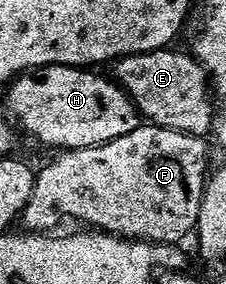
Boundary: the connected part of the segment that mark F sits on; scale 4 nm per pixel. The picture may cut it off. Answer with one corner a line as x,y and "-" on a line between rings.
141,125
137,129
133,129
133,133
127,134
126,137
117,137
105,145
56,154
56,159
48,167
42,168
40,166
38,168
35,176
33,197
29,197
29,205
25,205
23,210
22,226
27,226
24,228
31,233
51,233
56,230
54,227
58,225
59,218
72,219
75,223
83,223
79,225
82,225
84,228
105,231
108,235
118,235
124,239
149,243
166,243
168,245
182,244
182,239
194,232
197,225
197,217
201,213
201,197
205,193
205,185
207,184
207,176
209,174
209,163
207,167
207,143
208,140
206,138
197,135
181,133
180,131
154,125

